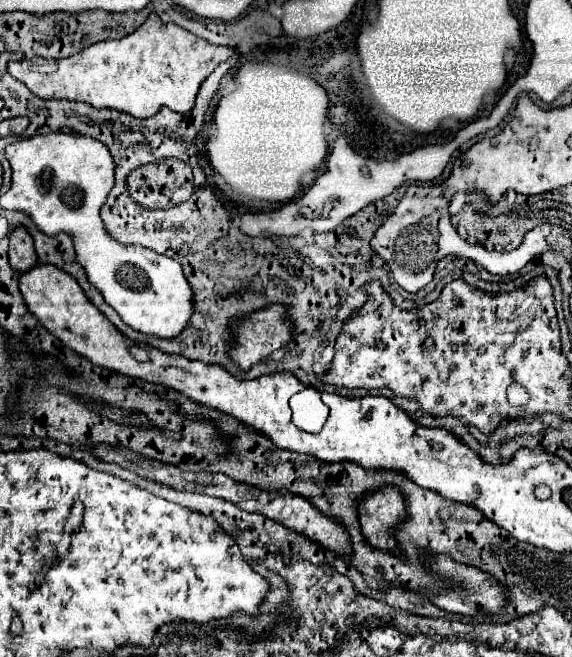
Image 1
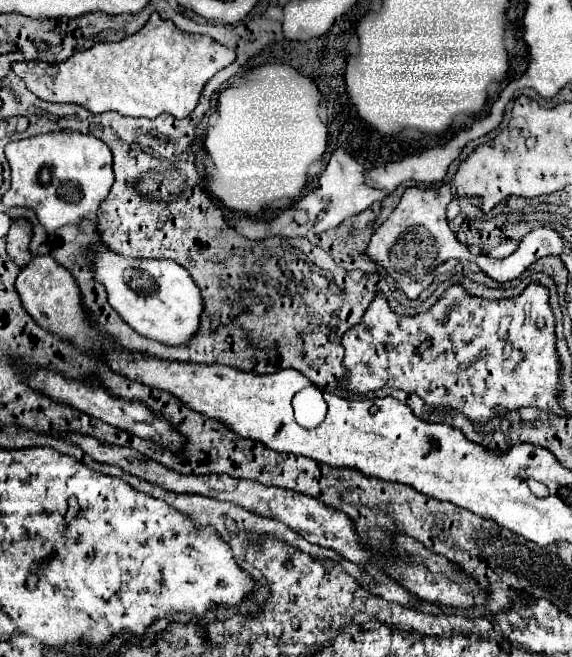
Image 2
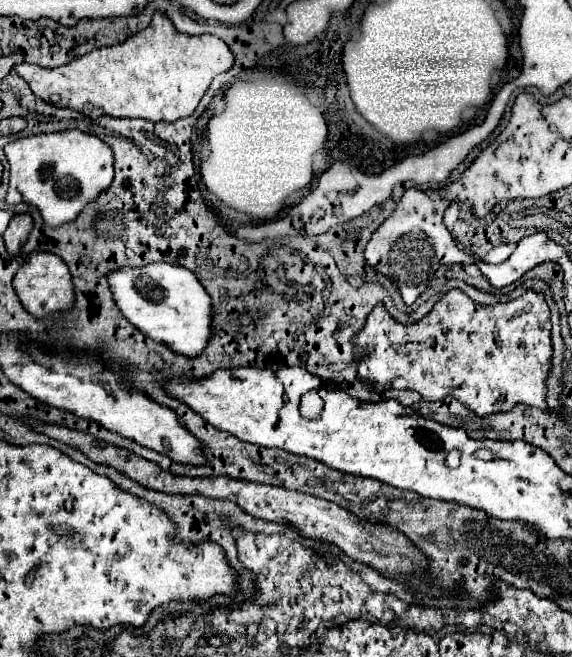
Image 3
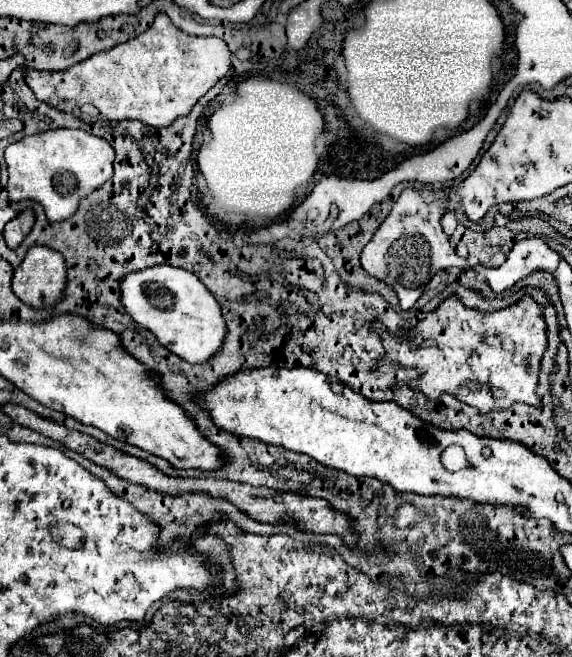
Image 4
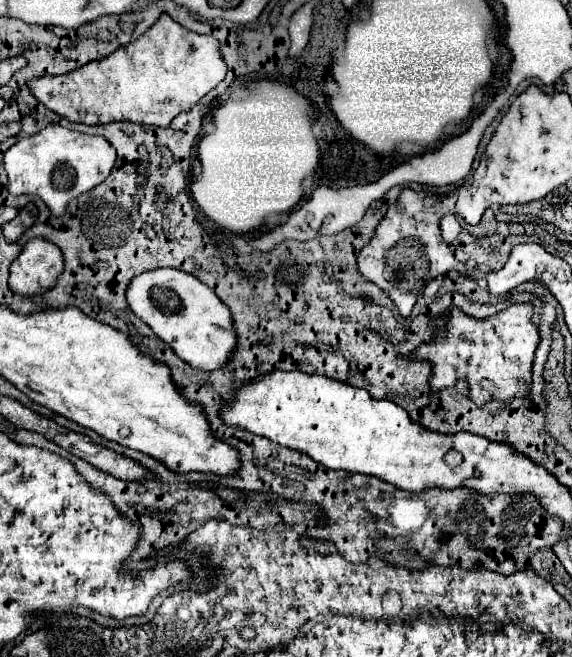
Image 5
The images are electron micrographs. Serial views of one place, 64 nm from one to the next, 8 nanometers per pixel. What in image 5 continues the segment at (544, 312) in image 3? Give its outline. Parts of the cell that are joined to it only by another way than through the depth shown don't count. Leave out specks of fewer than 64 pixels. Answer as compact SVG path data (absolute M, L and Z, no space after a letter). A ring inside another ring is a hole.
M512 304L486 320L470 318L452 308L444 328L438 328L438 340L422 344L412 358L432 362L430 388L434 392L454 386L464 376L470 384L470 398L478 406L484 406L488 400L508 402L516 396L526 396L530 390L532 358L540 342L540 334L530 318L532 304Z

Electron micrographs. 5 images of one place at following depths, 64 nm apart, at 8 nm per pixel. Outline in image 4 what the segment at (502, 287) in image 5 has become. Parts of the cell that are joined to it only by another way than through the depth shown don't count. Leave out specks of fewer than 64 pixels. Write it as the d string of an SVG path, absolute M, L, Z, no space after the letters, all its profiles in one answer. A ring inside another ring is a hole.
M526 238L516 242L508 254L508 260L500 268L494 268L494 292L512 288L536 270L546 270L552 274L552 250L542 238Z

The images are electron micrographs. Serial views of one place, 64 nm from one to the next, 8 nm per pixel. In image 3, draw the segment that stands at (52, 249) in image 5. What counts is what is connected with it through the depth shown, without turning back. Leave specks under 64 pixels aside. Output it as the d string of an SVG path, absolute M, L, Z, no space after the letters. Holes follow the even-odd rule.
M36 250L28 256L28 260L20 266L20 270L14 276L14 290L24 304L24 308L36 316L36 318L46 318L54 312L66 310L74 304L74 292L72 292L72 276L68 272L68 266L64 260L52 252L42 252Z

